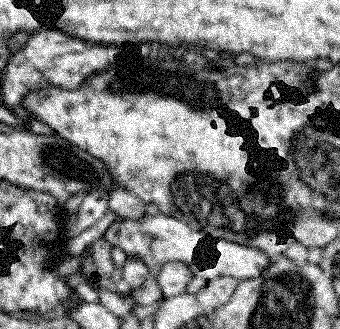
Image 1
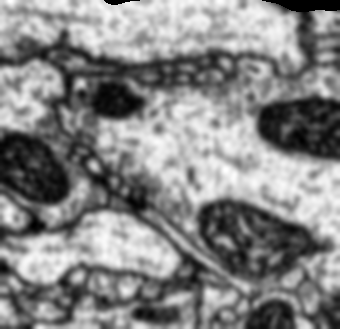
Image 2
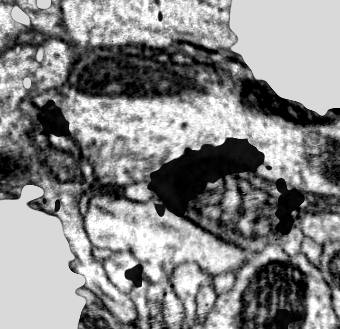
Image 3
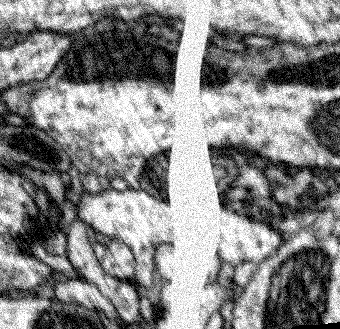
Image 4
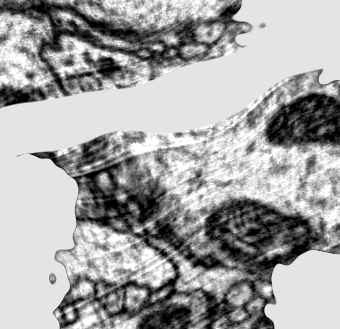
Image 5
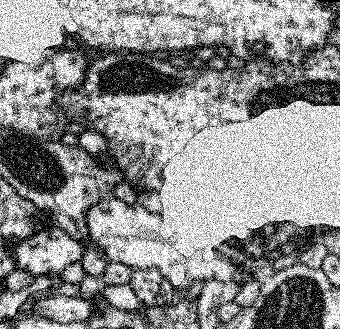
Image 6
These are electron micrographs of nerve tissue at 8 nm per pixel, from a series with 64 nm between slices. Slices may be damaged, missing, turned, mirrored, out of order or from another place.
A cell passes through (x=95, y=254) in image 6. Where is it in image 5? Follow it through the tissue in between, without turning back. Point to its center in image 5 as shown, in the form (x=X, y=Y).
(x=84, y=291)

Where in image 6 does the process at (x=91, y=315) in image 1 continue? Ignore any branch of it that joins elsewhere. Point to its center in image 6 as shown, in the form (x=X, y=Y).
(x=66, y=310)

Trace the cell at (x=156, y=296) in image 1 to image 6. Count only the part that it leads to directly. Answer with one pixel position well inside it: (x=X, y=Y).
(x=135, y=237)

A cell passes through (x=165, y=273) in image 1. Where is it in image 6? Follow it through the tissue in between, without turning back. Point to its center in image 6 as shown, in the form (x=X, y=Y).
(x=212, y=296)

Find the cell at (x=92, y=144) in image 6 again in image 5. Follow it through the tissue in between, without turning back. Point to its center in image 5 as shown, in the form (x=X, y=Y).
(x=105, y=183)

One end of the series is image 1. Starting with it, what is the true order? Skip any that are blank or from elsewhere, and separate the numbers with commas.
1, 4, 3, 6, 2, 5

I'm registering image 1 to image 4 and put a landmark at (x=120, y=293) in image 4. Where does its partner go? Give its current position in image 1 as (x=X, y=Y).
(x=119, y=305)

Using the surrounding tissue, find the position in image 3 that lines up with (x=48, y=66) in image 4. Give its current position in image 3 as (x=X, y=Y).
(x=67, y=73)

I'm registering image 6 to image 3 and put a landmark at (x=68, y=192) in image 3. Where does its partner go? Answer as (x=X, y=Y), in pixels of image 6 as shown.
(x=84, y=189)

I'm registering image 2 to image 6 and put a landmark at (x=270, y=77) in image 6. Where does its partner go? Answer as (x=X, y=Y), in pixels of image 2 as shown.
(x=273, y=95)

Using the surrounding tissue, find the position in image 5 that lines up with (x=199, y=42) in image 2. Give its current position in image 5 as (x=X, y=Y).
(x=190, y=20)

